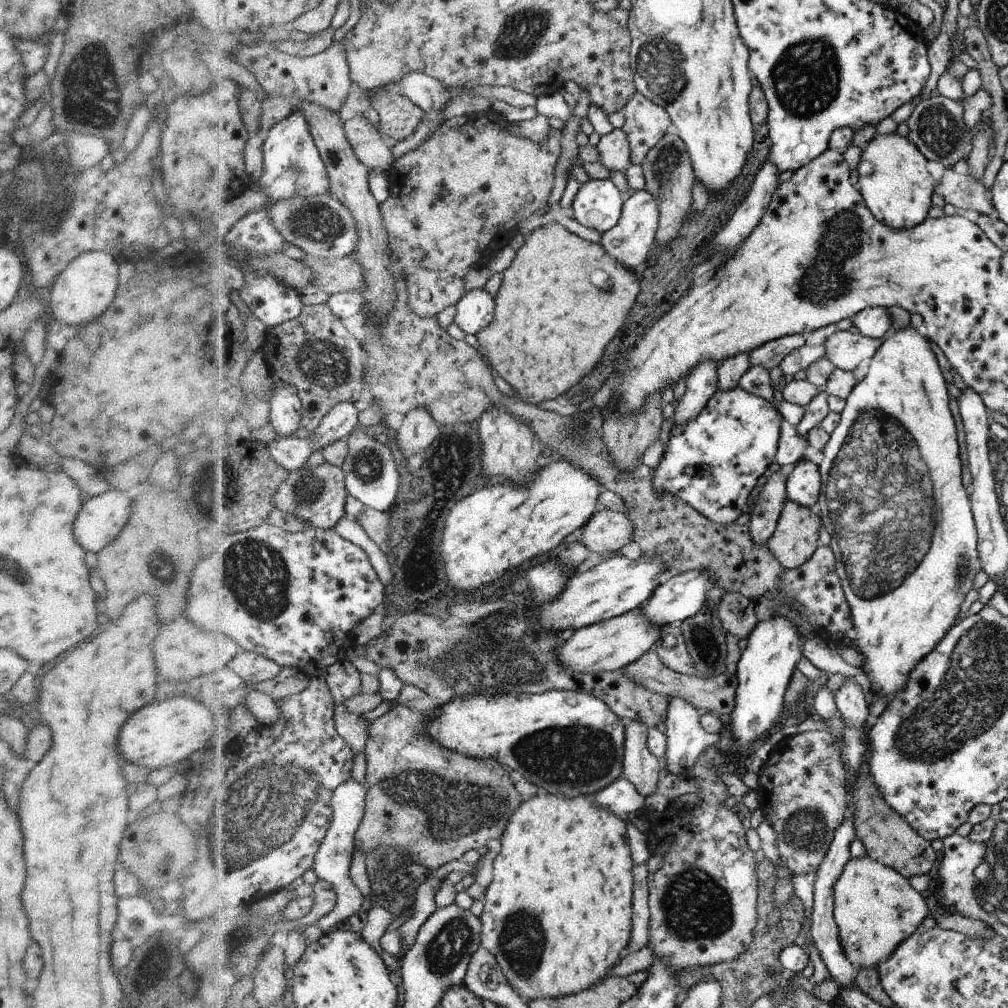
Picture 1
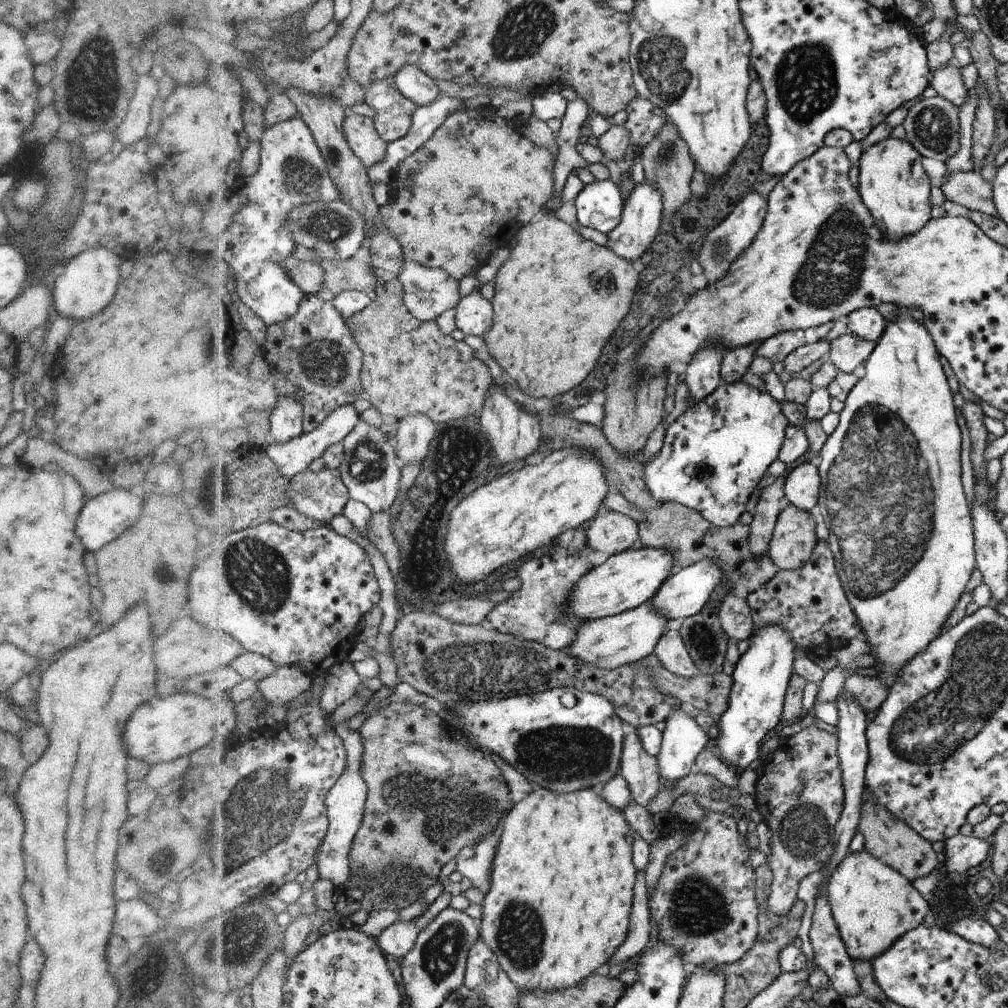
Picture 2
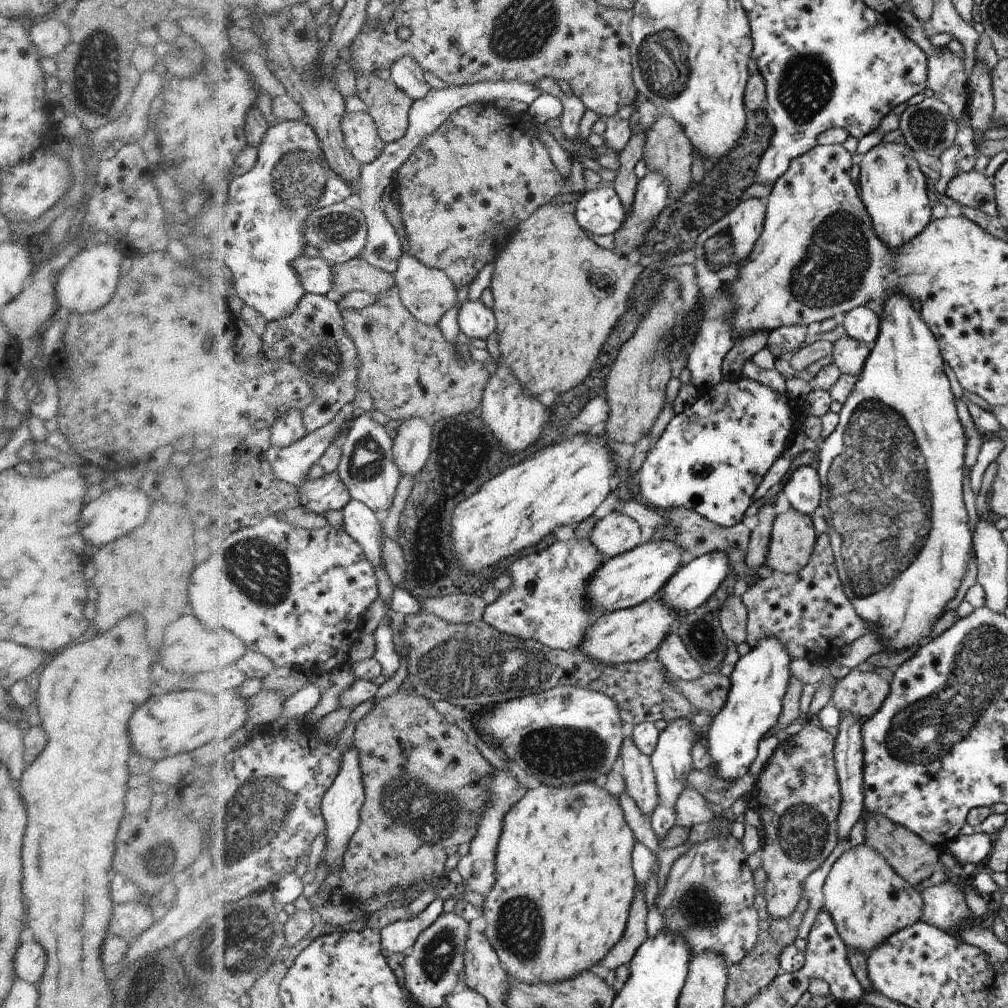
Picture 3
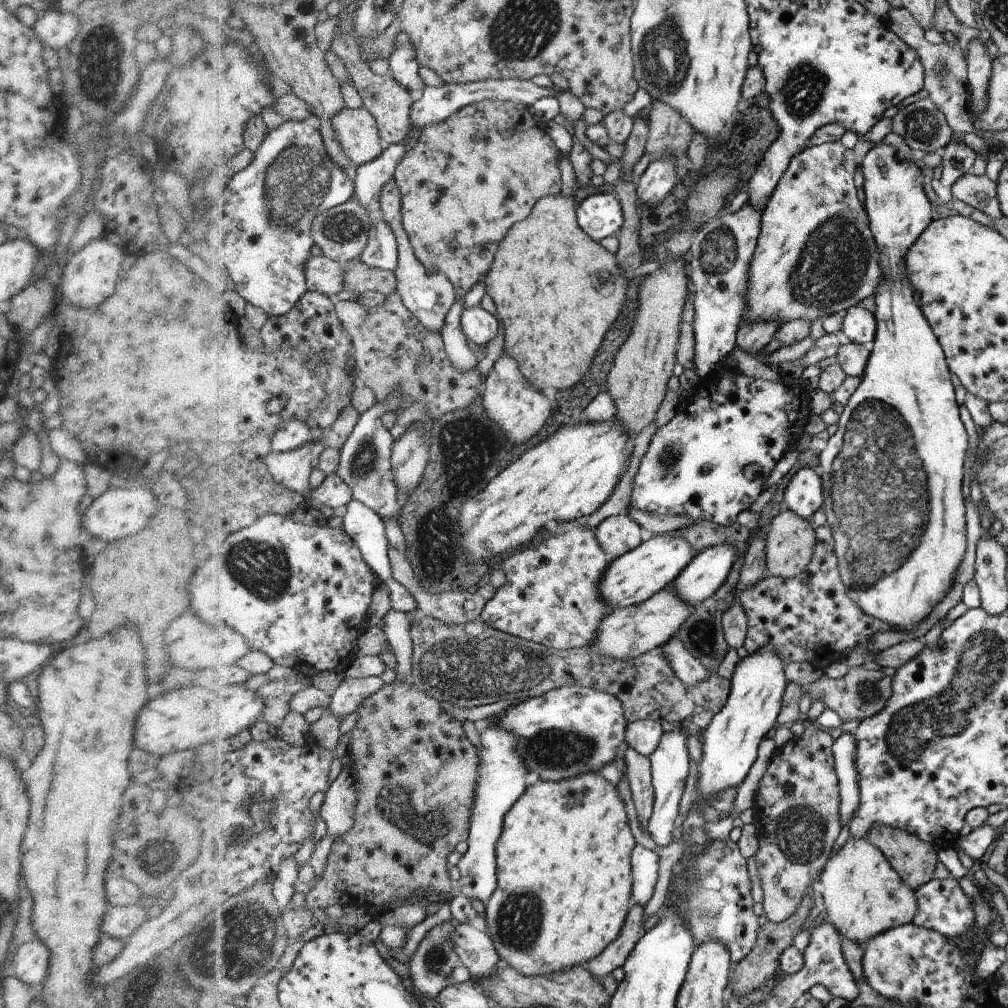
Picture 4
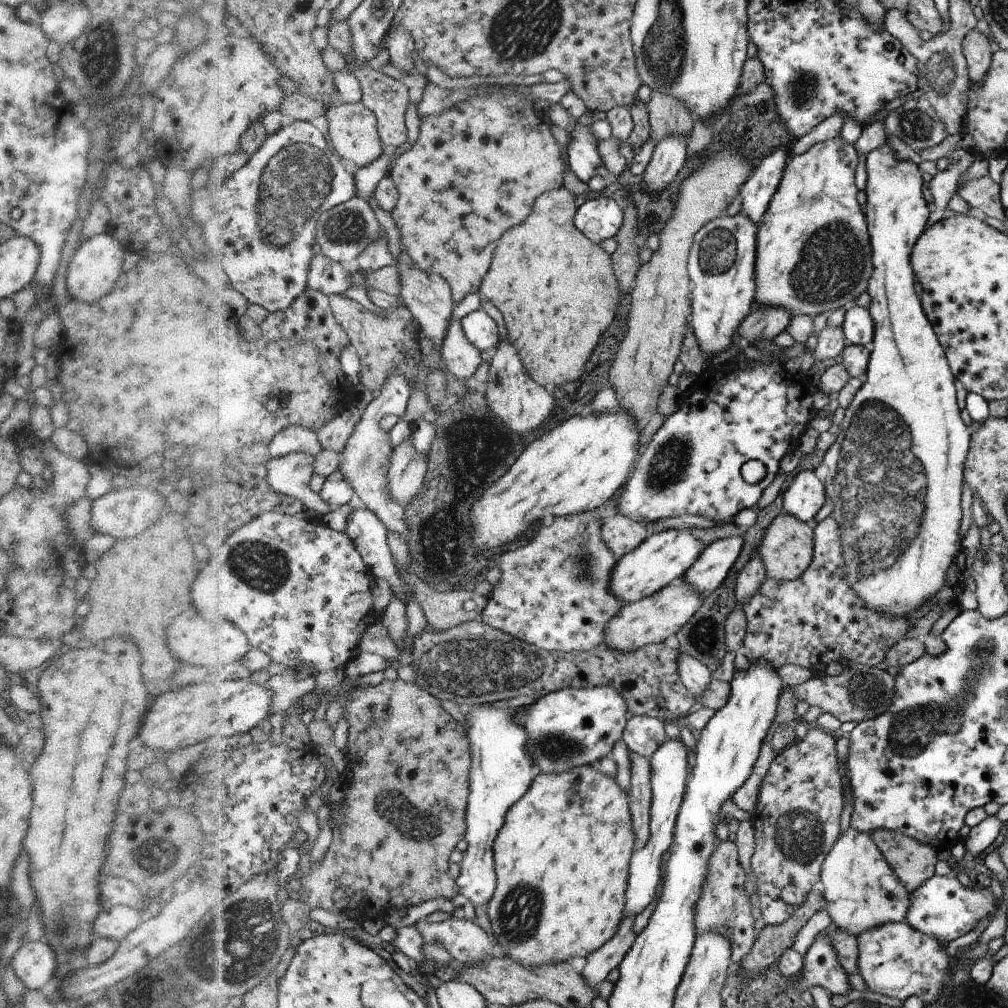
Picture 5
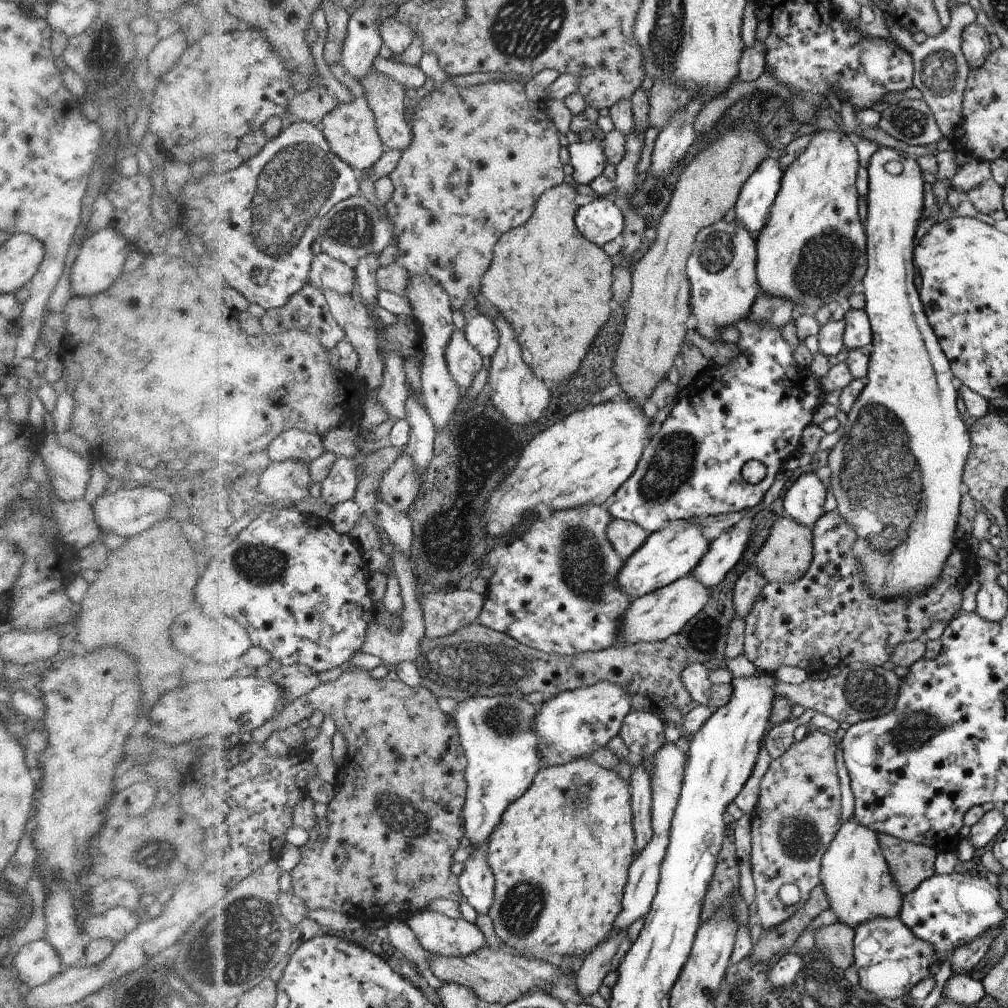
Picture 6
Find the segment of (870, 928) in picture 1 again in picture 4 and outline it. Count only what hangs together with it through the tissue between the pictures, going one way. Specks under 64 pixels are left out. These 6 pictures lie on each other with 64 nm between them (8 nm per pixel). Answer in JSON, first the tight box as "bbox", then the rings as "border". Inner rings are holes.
{"bbox":[819,838,918,944],"border":[[[848,838],[838,852],[830,858],[819,878],[824,886],[823,902],[827,920],[835,927],[839,935],[862,944],[888,928],[912,923],[918,911],[917,896],[914,889],[902,880],[885,858],[885,854],[866,838]]]}

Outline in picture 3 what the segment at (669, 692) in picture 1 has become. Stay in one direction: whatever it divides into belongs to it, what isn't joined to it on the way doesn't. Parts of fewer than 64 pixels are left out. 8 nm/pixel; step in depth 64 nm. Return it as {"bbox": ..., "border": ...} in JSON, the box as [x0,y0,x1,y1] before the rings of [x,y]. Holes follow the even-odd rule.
{"bbox":[674,673,731,717],"border":[[[704,673],[698,680],[692,682],[675,678],[674,686],[688,698],[694,708],[714,717],[726,705],[731,680],[720,673]]]}

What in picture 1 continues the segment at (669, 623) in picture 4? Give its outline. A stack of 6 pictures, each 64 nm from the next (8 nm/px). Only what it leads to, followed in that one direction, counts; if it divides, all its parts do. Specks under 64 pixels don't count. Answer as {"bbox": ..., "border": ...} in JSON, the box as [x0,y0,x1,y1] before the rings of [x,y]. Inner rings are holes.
{"bbox":[554,607,662,673],"border":[[[639,607],[637,610],[610,618],[610,620],[602,620],[602,622],[578,628],[568,634],[554,652],[564,670],[572,668],[582,673],[615,672],[636,662],[638,658],[646,655],[646,652],[654,649],[655,644],[660,640],[658,636],[662,637],[660,630],[660,626],[648,622],[648,618],[642,614]]]}

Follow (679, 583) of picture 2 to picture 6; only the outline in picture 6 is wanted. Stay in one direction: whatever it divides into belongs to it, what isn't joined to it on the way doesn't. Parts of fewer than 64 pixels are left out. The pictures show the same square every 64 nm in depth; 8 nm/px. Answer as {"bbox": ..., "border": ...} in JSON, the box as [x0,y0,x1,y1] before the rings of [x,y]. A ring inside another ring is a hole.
{"bbox":[689,524,753,588],"border":[[[739,524],[716,537],[701,562],[689,574],[708,588],[718,586],[740,562],[750,540],[751,527],[753,524]]]}

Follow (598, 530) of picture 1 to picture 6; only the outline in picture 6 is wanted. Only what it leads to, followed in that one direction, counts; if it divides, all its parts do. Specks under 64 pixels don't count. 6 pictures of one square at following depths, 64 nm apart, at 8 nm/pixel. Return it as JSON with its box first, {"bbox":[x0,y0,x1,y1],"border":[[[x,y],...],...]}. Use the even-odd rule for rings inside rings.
{"bbox":[607,518,649,559],"border":[[[616,518],[609,524],[607,535],[618,556],[624,559],[632,556],[649,538],[648,532],[638,523]]]}

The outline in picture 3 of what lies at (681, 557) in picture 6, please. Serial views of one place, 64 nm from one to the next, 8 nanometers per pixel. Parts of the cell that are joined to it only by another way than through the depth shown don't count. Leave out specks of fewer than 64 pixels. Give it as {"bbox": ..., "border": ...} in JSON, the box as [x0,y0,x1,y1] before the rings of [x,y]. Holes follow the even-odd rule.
{"bbox":[586,540,685,615],"border":[[[651,540],[620,556],[607,559],[586,586],[586,600],[592,602],[594,615],[638,607],[638,604],[653,599],[661,588],[681,570],[685,564],[683,549],[672,540]]]}

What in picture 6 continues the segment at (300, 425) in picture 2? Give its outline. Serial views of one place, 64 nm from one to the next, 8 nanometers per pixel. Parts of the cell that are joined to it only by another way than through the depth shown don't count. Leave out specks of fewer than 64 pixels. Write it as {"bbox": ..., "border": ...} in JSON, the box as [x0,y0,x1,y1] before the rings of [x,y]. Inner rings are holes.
{"bbox":[268,429,326,463],"border":[[[290,429],[273,442],[268,451],[272,462],[304,459],[311,463],[326,452],[326,446],[319,434],[302,429]]]}

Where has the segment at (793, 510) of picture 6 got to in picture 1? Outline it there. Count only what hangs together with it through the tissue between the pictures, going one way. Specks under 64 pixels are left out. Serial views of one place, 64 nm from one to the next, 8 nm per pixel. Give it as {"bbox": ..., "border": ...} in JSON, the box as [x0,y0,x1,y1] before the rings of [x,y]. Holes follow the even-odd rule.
{"bbox":[786,459,820,508],"border":[[[800,459],[790,472],[786,482],[787,501],[811,508],[820,496],[820,474],[818,466],[810,460]]]}

